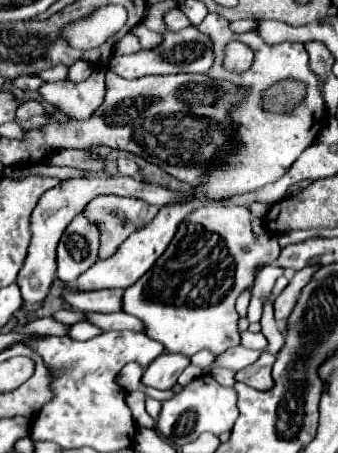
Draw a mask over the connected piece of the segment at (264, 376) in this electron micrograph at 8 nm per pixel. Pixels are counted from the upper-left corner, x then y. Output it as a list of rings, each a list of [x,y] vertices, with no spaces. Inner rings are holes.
[[[264,352],[254,364],[250,364],[248,368],[240,370],[236,374],[238,382],[244,382],[256,390],[270,390],[274,386],[272,380],[272,364],[274,364],[274,356]]]

